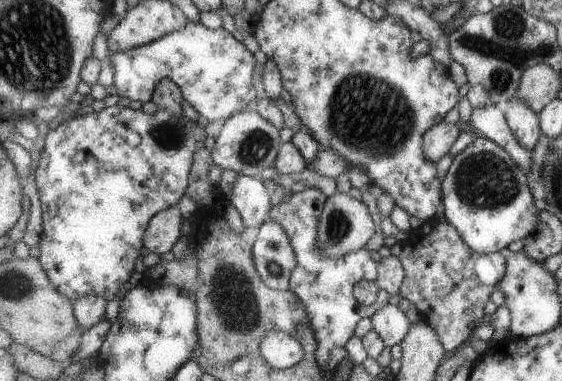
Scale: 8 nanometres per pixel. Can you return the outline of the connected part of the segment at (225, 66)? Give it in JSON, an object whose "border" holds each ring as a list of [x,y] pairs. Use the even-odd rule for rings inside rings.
{"border":[[[191,21],[185,29],[168,34],[157,42],[127,52],[110,52],[115,85],[120,96],[142,103],[154,100],[158,86],[170,78],[183,89],[186,100],[208,121],[229,120],[239,109],[259,96],[253,82],[257,66],[255,53],[225,28],[212,29]]]}

